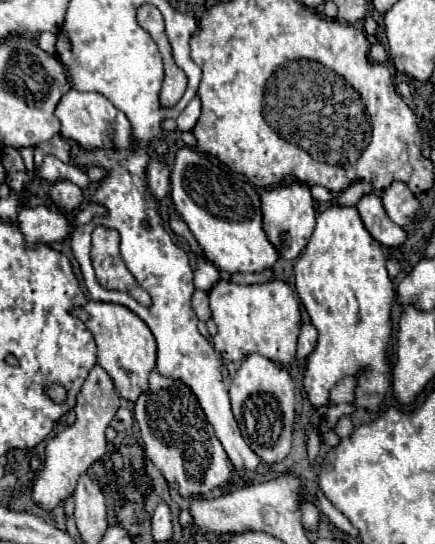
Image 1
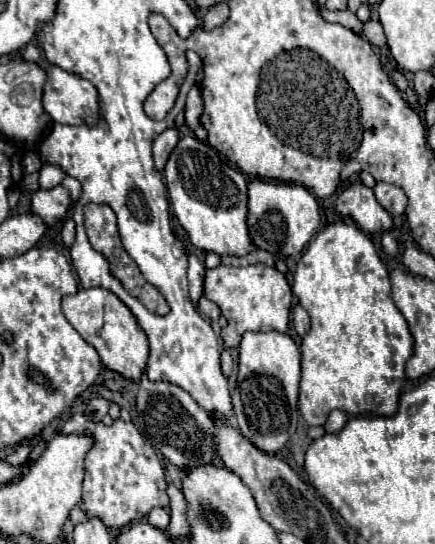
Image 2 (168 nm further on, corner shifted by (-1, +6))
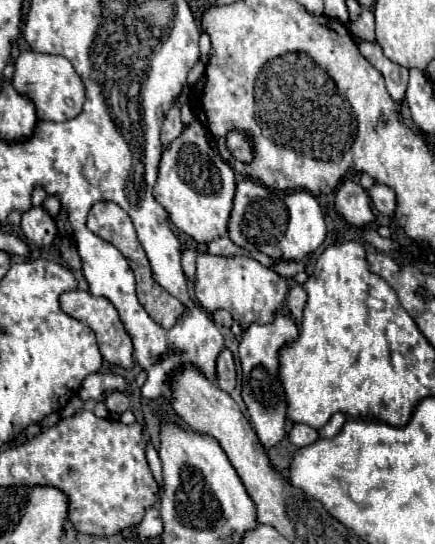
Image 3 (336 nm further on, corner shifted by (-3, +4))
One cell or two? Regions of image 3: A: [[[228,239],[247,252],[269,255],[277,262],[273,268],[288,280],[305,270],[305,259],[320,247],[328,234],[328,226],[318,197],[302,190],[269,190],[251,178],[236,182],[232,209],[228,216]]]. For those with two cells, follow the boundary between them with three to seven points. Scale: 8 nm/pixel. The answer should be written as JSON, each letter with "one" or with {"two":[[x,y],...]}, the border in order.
{"A":{"two":[[277,261],[291,260],[304,261]]}}

